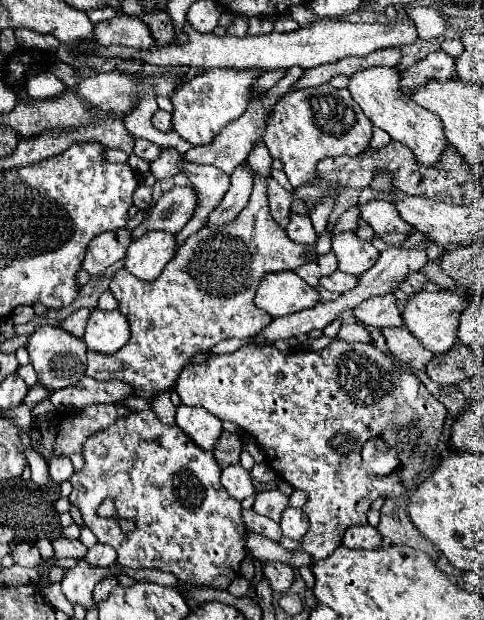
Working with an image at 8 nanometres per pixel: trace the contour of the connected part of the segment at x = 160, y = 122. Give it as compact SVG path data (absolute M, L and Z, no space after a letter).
M159 109L159 111L153 115L151 123L153 123L159 131L169 133L169 131L171 131L171 113L169 113L169 111L161 111L161 109Z

